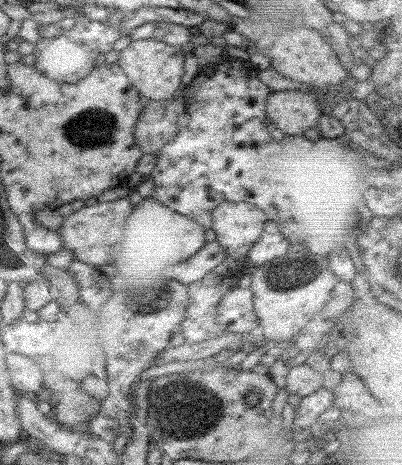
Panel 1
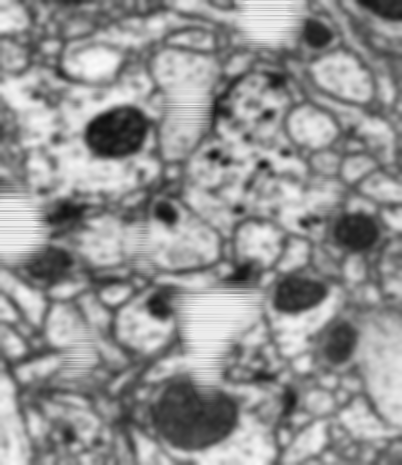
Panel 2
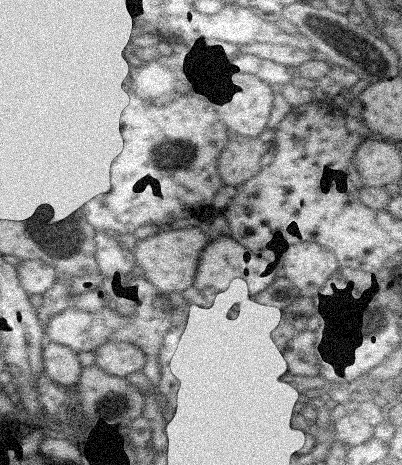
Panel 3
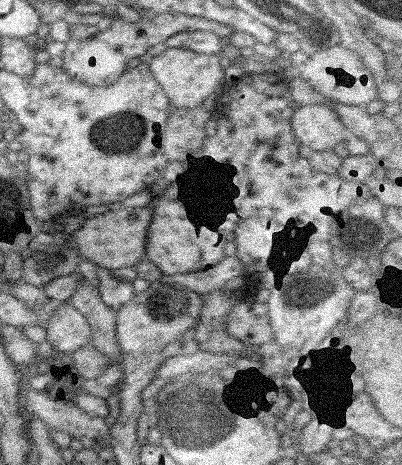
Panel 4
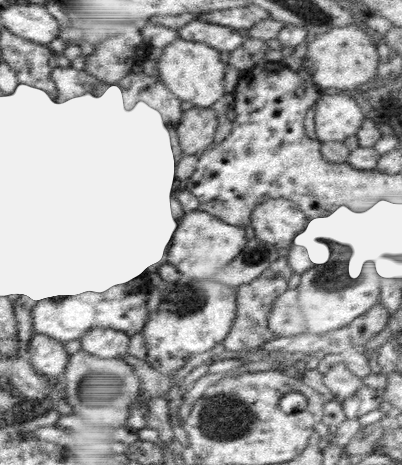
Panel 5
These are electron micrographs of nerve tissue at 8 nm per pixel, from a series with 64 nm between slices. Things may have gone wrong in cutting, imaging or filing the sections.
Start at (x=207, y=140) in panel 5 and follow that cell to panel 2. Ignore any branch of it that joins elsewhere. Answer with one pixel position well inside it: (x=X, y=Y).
(x=182, y=130)

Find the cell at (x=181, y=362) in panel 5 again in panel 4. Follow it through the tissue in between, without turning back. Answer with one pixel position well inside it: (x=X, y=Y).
(x=150, y=328)

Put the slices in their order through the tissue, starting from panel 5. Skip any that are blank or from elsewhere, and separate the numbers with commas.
5, 3, 1, 4, 2

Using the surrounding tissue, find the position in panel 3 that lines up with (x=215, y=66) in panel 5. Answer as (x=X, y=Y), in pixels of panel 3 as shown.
(x=267, y=100)

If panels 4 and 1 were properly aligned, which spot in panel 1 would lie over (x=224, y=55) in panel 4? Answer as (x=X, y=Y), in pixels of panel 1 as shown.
(x=189, y=44)

